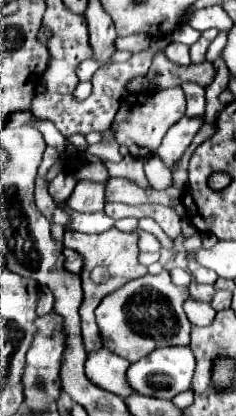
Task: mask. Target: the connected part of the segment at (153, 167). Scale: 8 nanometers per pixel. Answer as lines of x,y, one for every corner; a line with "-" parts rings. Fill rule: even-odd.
157,156
145,158
145,176
153,190
165,190
165,188
173,186
171,172
163,166
163,162

